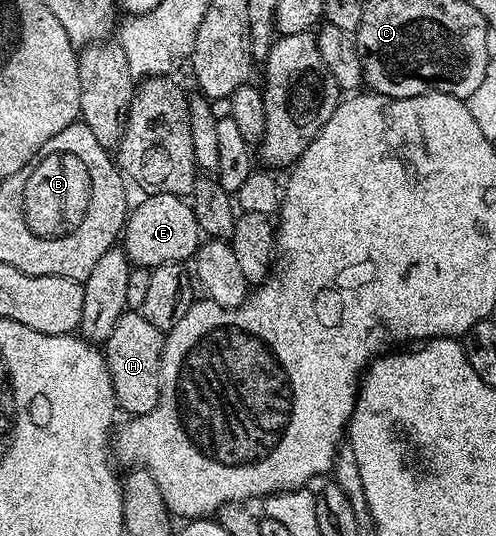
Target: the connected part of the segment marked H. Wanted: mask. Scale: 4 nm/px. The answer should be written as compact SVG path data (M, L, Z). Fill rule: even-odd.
M126 311L119 323L115 325L115 331L111 333L108 340L103 343L103 356L105 366L111 379L113 388L113 400L118 410L126 409L126 414L136 415L146 413L155 408L159 403L161 394L161 356L165 346L165 333L159 327L147 323L147 319L140 311Z

